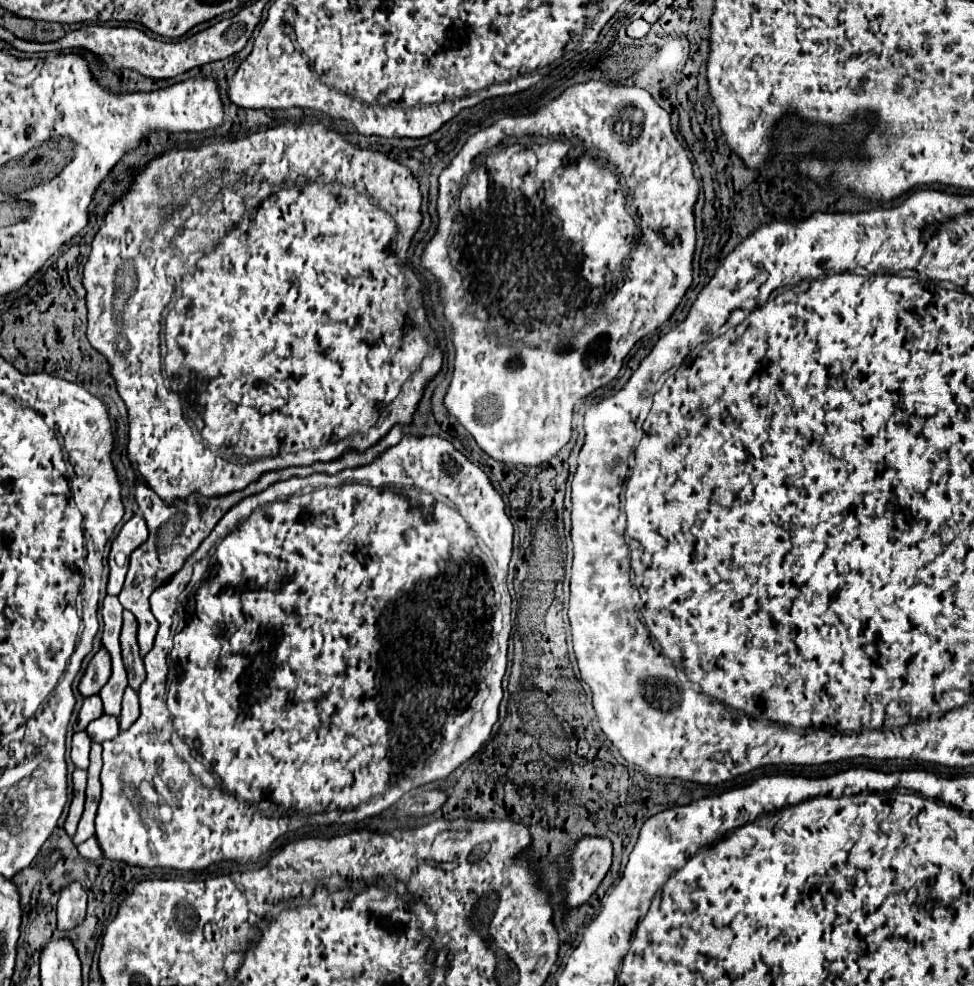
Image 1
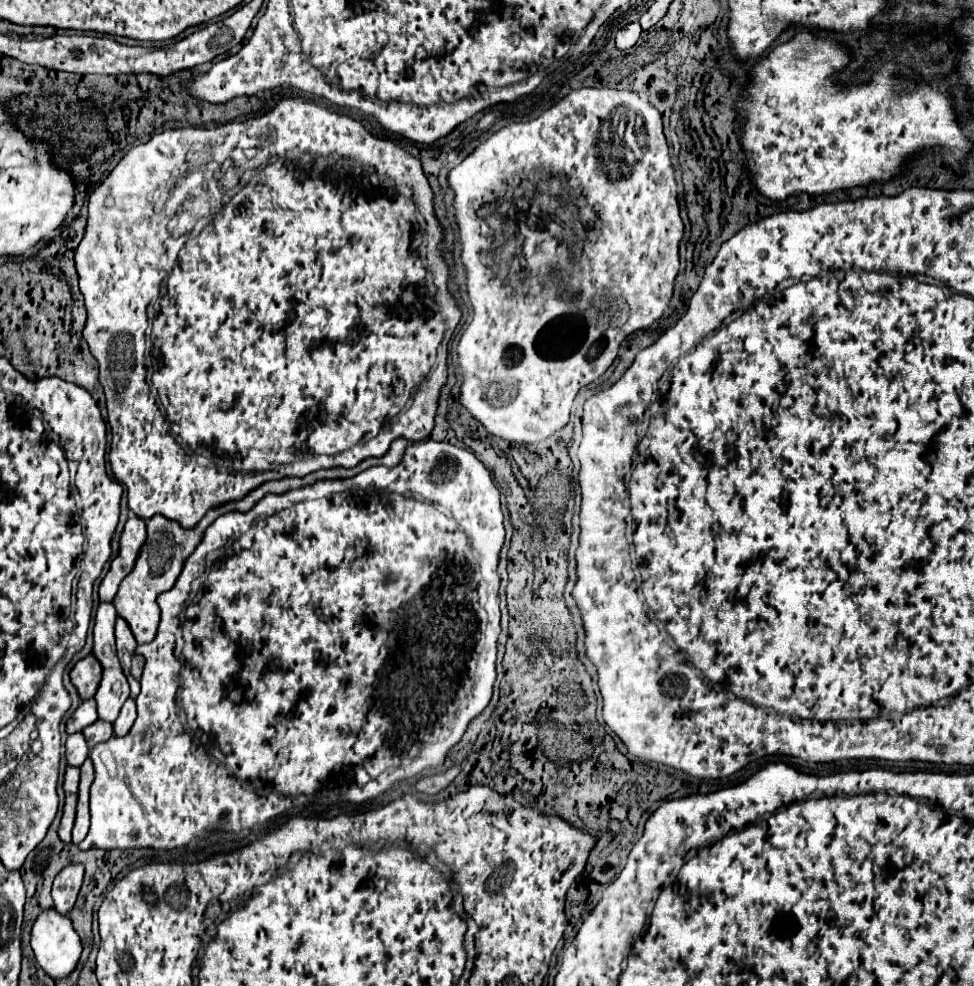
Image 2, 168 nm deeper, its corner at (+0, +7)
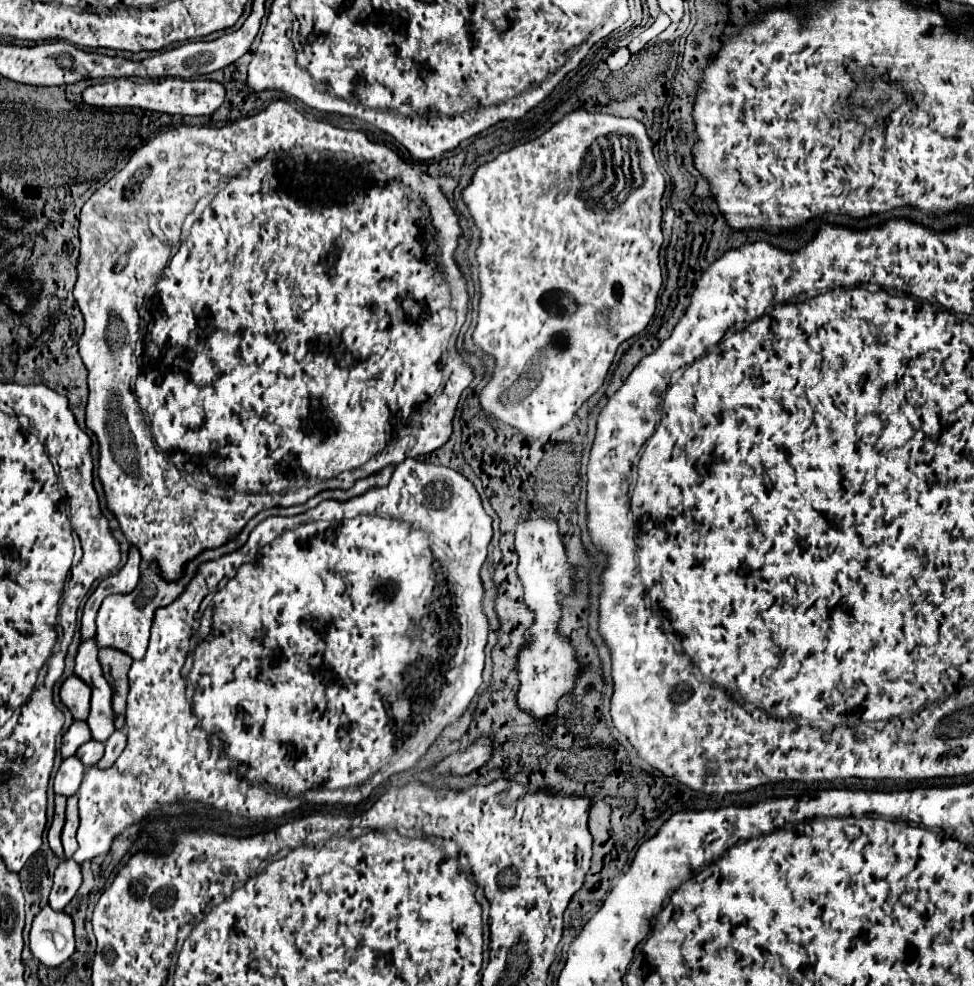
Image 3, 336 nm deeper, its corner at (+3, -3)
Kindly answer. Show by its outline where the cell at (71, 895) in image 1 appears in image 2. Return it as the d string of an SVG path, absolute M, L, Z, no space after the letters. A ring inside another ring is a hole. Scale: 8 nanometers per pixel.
M68 864L56 878L52 886L52 898L54 898L54 908L60 914L68 914L76 902L76 896L82 886L82 876L84 876L84 866L82 864Z

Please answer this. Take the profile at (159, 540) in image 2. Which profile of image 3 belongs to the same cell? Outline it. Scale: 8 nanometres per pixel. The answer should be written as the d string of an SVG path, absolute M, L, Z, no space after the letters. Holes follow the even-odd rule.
M387 466L387 468L383 468L381 472L371 474L369 478L357 480L349 490L323 490L323 492L319 492L317 496L309 498L305 504L297 504L297 506L289 506L289 508L275 506L275 508L269 508L269 510L259 512L253 520L249 520L249 524L247 524L233 540L229 540L229 542L223 544L223 546L217 546L217 548L211 548L211 550L203 550L197 558L193 558L191 562L187 562L185 568L183 568L183 576L181 576L179 580L175 580L175 582L167 582L165 578L161 578L159 564L157 564L157 562L149 562L147 566L143 566L143 570L141 570L141 580L139 580L139 584L137 584L137 588L135 588L133 592L129 592L129 594L111 594L111 596L107 596L107 600L101 604L99 614L97 614L97 642L99 642L99 648L113 646L113 648L123 650L125 654L129 654L133 660L141 660L141 658L145 656L145 652L147 652L149 632L151 632L155 608L171 604L171 602L183 592L183 588L189 584L189 580L195 576L195 570L197 570L197 566L199 566L201 562L215 560L215 558L223 556L223 554L229 554L229 552L241 548L241 546L245 544L249 532L251 532L259 522L263 522L267 516L295 516L295 514L301 514L301 512L305 512L305 510L309 510L309 508L315 508L319 502L329 500L329 498L335 498L335 500L349 500L349 498L353 498L353 496L357 496L357 494L369 490L371 486L385 486L385 484L389 482L393 470L395 470L395 466Z

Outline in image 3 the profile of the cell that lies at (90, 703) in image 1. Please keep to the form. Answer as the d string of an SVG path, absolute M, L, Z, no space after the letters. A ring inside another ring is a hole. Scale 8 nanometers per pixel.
M75 720L69 730L63 734L63 744L61 744L61 754L63 758L67 756L73 756L77 752L77 748L81 744L85 744L87 740L91 738L91 732L89 732L89 724L83 722L83 720Z

